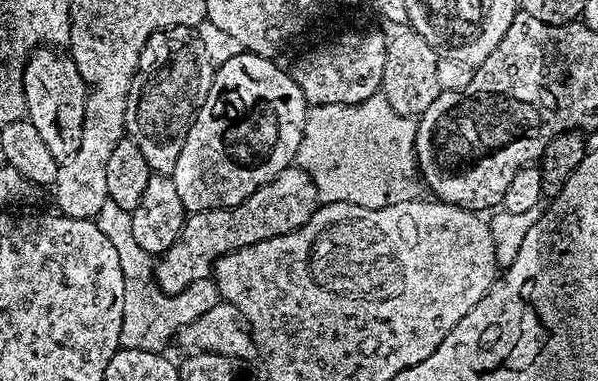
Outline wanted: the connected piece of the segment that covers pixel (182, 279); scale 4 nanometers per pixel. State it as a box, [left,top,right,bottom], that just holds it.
[154,164,320,294]

